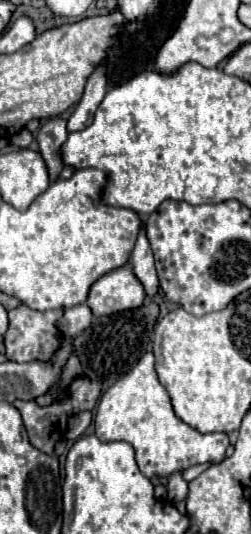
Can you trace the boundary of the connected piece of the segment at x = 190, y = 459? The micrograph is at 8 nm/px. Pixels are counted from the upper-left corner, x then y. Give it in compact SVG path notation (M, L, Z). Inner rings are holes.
M145 354L131 372L127 372L101 396L95 414L95 436L101 442L129 442L135 448L137 466L147 478L167 480L171 474L183 474L183 470L197 464L223 462L229 446L227 434L201 434L179 420L171 408L167 390L157 380L153 364L153 354Z

